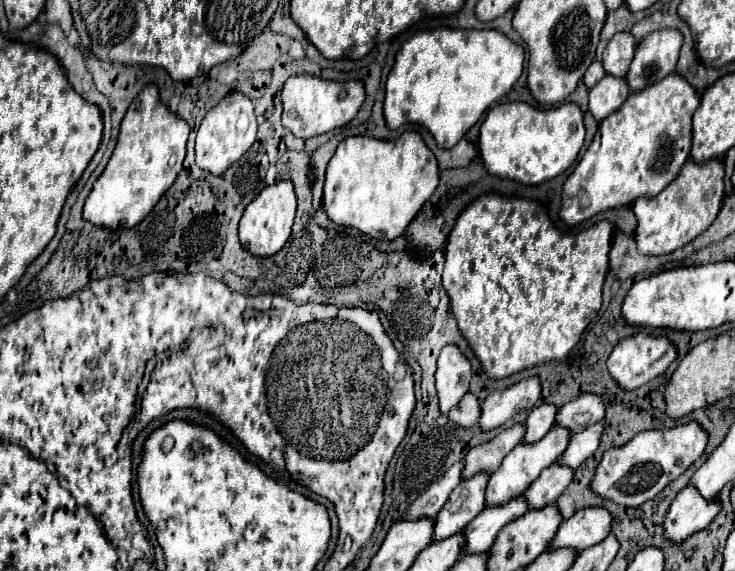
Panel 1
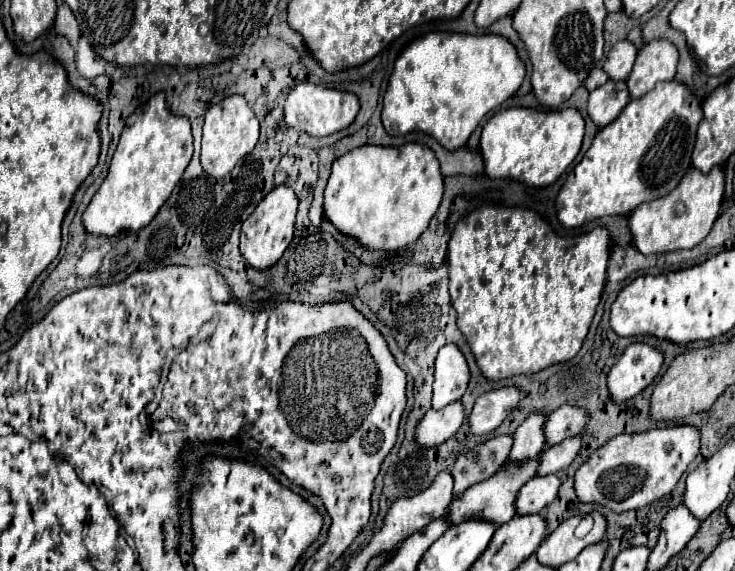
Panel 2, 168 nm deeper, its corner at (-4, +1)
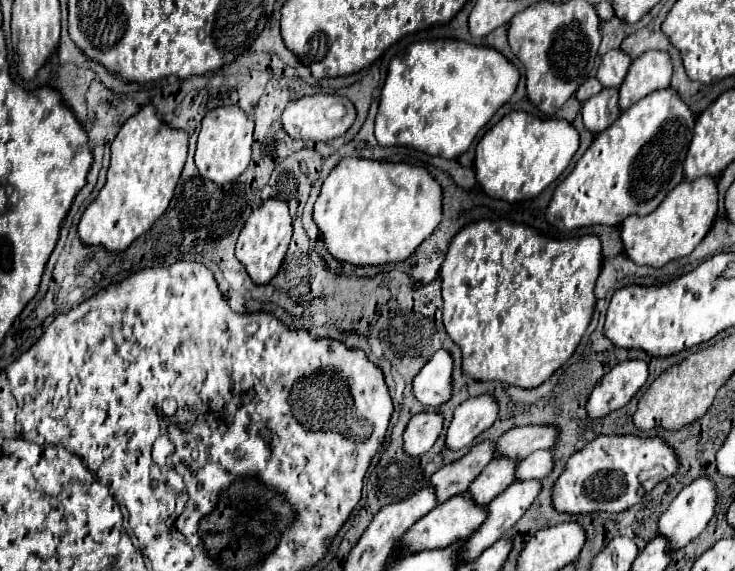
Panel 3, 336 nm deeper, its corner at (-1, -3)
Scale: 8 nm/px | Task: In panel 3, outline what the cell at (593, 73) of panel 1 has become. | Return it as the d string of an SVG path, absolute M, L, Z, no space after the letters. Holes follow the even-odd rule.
M586 79L586 81L578 87L578 91L576 91L574 97L576 97L580 103L584 103L584 101L590 99L592 95L596 95L600 89L602 89L602 85L600 85L598 79Z

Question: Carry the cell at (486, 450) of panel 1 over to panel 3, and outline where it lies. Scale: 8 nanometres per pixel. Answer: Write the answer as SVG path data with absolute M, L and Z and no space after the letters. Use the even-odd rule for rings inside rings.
M482 441L474 445L464 457L444 465L430 477L430 485L436 491L436 501L444 503L454 495L466 493L468 485L480 471L494 459L494 443Z

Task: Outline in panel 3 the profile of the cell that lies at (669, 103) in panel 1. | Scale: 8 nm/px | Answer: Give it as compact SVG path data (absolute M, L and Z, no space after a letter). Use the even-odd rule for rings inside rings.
M660 89L650 93L648 97L634 103L630 109L622 111L616 123L594 137L588 151L570 171L570 175L558 183L554 189L552 201L546 209L546 221L560 231L570 231L588 225L610 225L618 227L630 215L648 215L652 213L664 197L684 181L682 163L686 159L686 151L690 147L690 139L694 133L694 115L688 111L688 105L676 95L672 89Z

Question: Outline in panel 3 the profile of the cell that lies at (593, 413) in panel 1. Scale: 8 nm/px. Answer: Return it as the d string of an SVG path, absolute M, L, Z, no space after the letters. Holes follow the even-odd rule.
M516 427L506 431L494 443L496 457L510 457L510 459L524 459L526 455L538 449L550 449L556 439L556 431L552 427Z

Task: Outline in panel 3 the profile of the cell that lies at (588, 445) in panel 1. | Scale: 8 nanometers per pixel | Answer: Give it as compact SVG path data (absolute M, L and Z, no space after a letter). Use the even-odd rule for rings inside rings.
M534 451L526 459L522 459L516 465L516 481L528 481L528 479L544 479L552 471L552 451Z

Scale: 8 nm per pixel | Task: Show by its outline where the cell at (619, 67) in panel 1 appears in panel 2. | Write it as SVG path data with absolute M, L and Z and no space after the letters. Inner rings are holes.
M623 39L623 41L617 41L609 55L607 55L607 61L603 63L603 69L607 71L607 75L615 81L625 81L633 69L633 63L635 63L635 57L637 57L637 47L629 41L629 39Z

